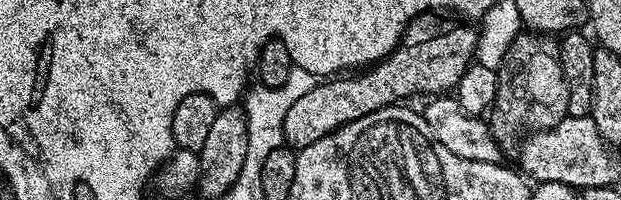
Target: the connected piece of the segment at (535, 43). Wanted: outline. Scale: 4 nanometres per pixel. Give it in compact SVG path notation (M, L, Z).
M523 30L508 46L504 62L496 69L498 85L488 112L488 123L496 143L503 150L517 149L527 133L543 132L568 115L568 82L562 73L557 39Z

